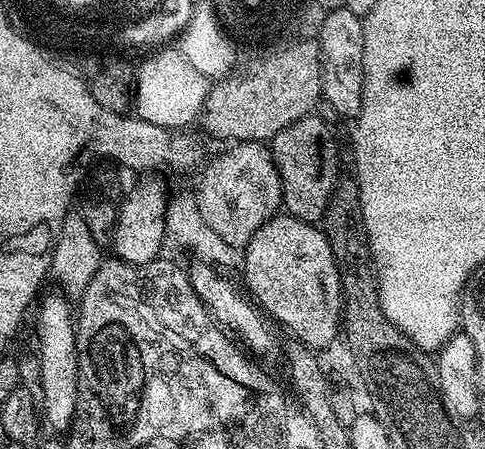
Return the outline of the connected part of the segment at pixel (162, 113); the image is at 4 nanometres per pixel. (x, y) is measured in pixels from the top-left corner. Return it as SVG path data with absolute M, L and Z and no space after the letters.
M179 49L156 50L133 75L133 111L153 125L183 129L200 118L201 104L209 90L209 79L186 60Z

